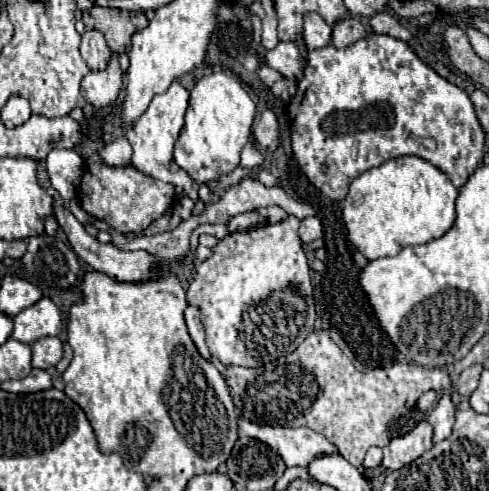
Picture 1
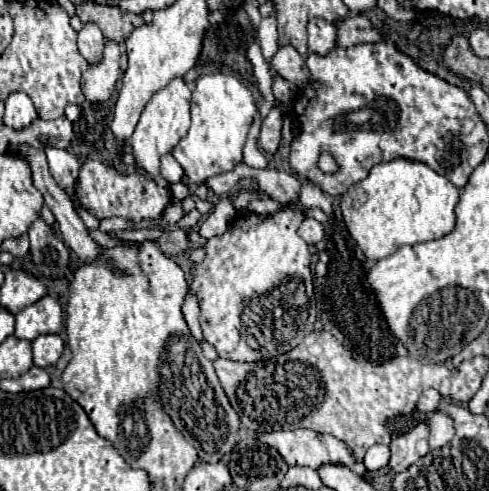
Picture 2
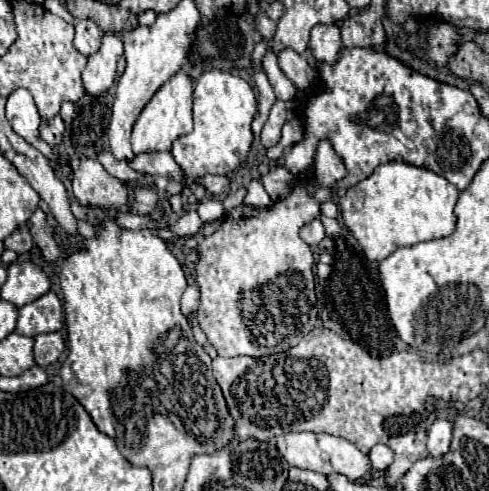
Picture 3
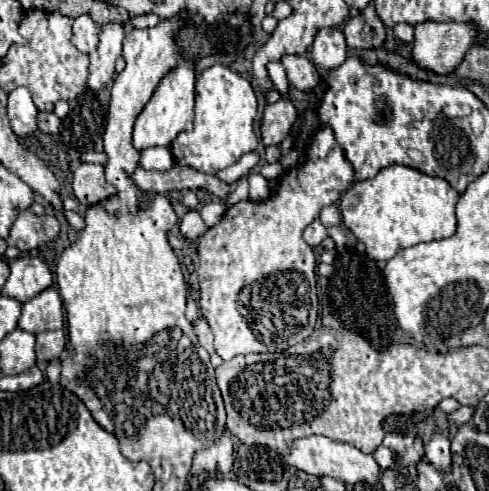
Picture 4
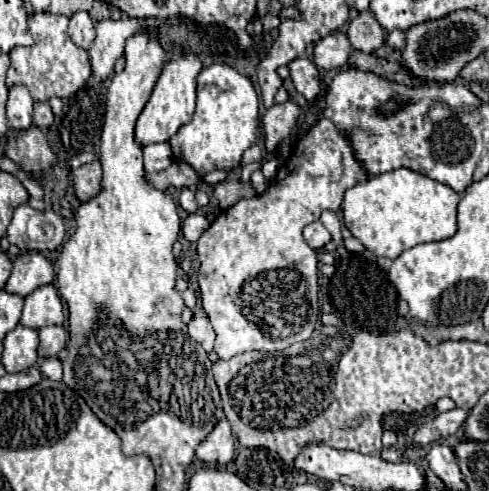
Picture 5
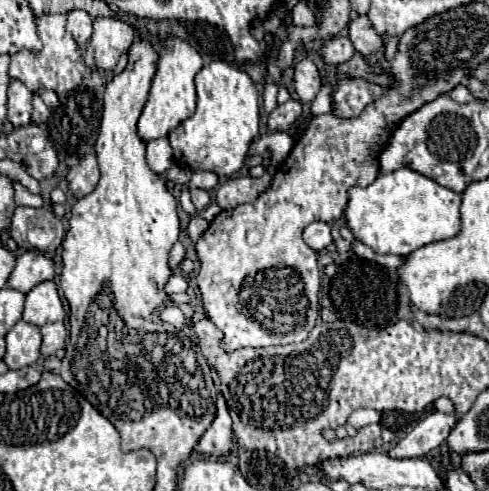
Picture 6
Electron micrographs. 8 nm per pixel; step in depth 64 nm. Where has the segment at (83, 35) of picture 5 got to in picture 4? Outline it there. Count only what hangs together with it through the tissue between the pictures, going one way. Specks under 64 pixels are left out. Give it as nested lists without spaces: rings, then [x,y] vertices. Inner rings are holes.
[[[78,16],[74,20],[74,34],[72,34],[72,44],[84,52],[90,54],[98,46],[98,32],[100,26],[90,18],[90,16]]]

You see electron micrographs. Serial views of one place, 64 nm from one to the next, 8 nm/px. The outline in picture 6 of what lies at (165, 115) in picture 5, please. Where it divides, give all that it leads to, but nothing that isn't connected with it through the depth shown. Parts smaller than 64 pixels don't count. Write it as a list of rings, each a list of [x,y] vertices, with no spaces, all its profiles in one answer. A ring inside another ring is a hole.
[[[168,38],[164,42],[164,50],[158,58],[158,70],[152,80],[152,92],[148,96],[148,102],[142,110],[142,116],[138,120],[138,136],[144,142],[168,136],[180,122],[192,116],[196,108],[196,88],[194,88],[194,76],[203,67],[203,59],[188,42],[182,42],[180,38]]]

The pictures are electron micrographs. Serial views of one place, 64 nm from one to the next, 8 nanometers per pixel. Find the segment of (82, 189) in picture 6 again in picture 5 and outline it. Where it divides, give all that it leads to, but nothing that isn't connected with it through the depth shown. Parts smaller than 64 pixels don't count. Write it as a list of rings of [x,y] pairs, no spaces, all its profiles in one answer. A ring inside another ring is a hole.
[[[98,160],[92,164],[84,164],[72,172],[74,192],[82,202],[88,202],[102,190],[100,182],[102,182],[102,166]]]

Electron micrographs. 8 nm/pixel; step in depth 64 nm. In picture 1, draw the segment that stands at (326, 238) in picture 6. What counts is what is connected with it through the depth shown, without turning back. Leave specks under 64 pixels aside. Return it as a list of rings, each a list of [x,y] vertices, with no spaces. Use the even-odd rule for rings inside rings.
[[[308,216],[300,220],[300,228],[298,228],[298,236],[302,242],[312,242],[316,238],[322,238],[322,224],[316,216]]]

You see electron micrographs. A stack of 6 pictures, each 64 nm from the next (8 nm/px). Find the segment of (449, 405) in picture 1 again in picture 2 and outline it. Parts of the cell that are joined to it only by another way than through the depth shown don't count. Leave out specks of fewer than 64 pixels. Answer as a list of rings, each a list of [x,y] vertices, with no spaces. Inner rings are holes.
[[[436,410],[430,420],[428,420],[428,426],[430,426],[430,448],[436,450],[436,448],[442,448],[444,444],[448,444],[448,440],[452,440],[454,436],[454,426],[452,426],[452,418],[446,414],[446,412],[440,412]]]

